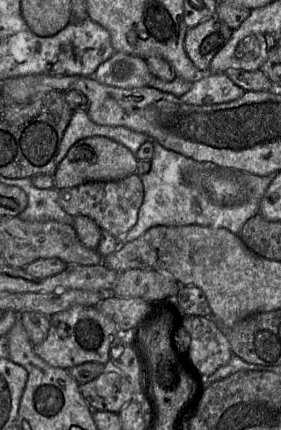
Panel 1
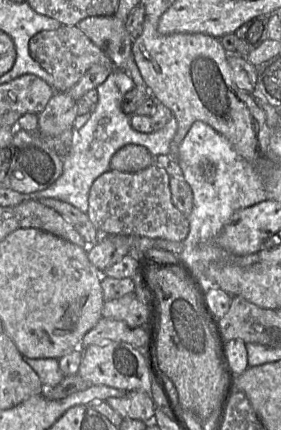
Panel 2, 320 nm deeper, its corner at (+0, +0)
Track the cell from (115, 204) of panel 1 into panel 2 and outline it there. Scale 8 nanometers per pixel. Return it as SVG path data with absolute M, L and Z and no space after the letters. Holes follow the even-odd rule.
M155 162L137 172L109 170L93 182L86 214L102 234L183 241L189 233L189 221L173 204L169 181L170 175Z

